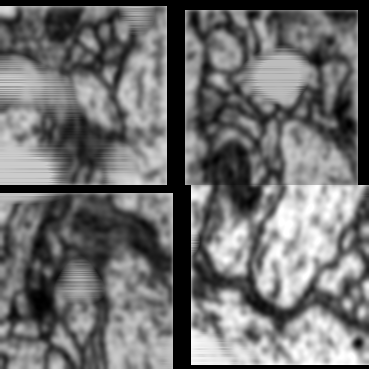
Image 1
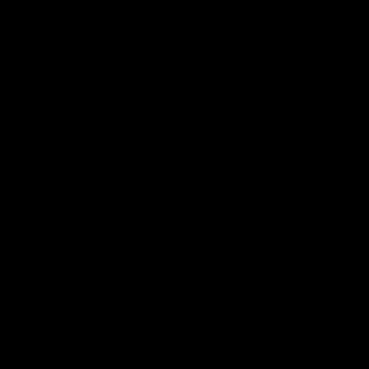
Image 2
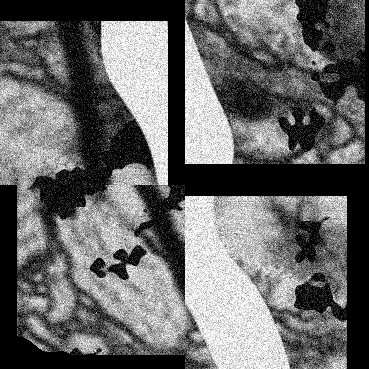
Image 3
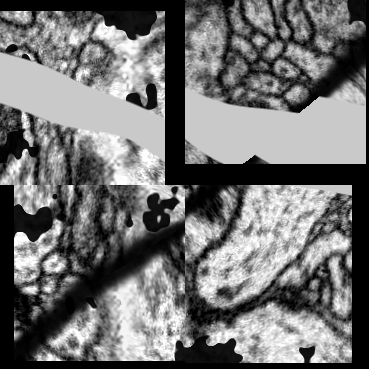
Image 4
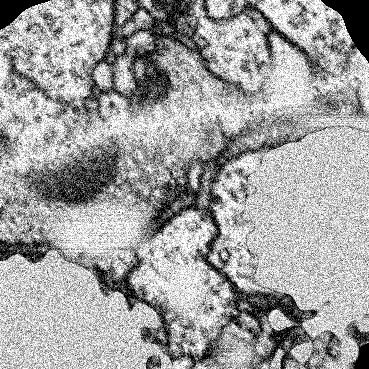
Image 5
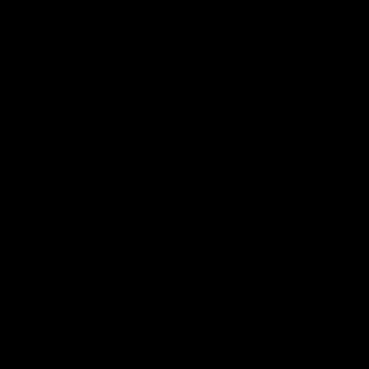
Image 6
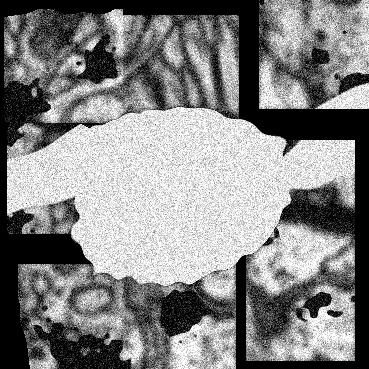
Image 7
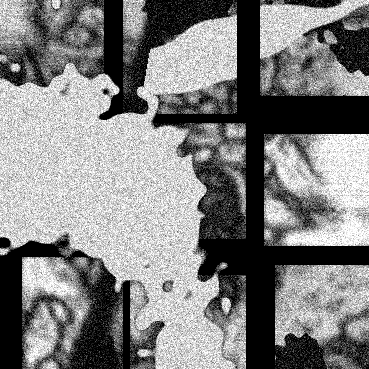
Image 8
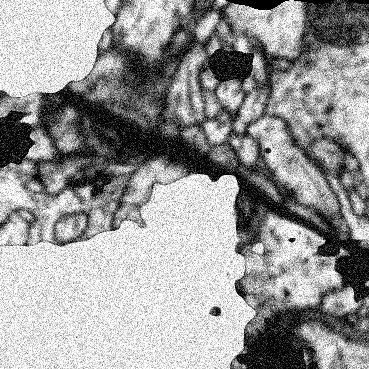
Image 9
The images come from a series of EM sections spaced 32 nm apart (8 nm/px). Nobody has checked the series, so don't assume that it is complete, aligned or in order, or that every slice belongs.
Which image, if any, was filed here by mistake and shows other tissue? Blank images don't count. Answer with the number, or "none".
5

